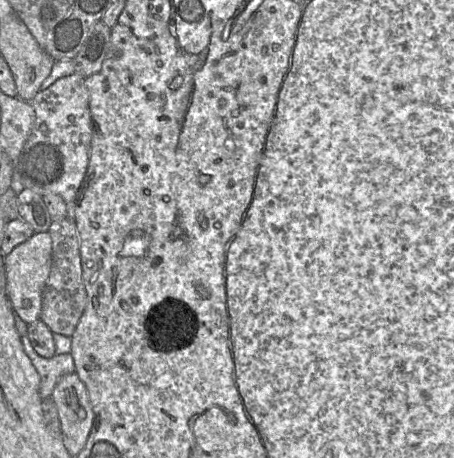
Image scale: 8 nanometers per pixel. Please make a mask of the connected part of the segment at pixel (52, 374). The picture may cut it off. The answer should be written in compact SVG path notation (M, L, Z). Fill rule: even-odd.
M14 312L14 321L17 332L20 336L23 348L35 369L37 370L40 376L40 384L39 384L39 394L43 399L50 398L52 392L58 382L58 380L65 374L75 372L74 360L71 353L66 354L55 354L52 358L44 358L38 355L33 349L31 342L28 337L27 324Z

